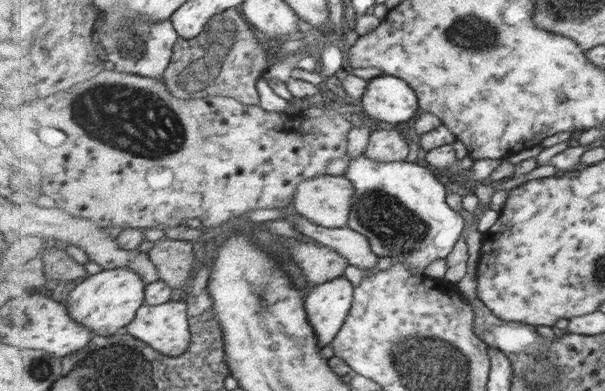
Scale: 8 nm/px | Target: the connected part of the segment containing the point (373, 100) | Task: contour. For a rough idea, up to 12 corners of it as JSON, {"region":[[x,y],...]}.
{"region":[[388,74],[369,82],[361,104],[374,120],[408,122],[415,90]]}

